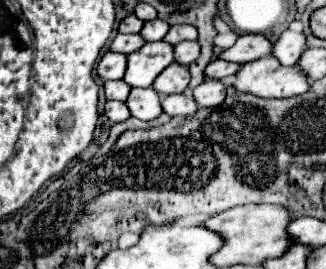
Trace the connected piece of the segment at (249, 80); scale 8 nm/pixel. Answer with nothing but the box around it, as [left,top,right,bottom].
[231,56,309,98]

